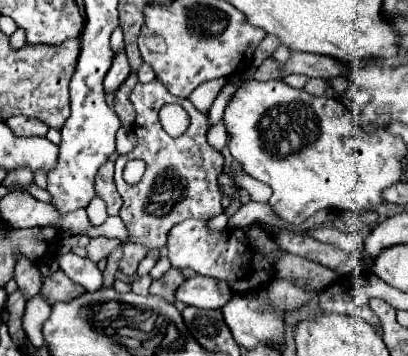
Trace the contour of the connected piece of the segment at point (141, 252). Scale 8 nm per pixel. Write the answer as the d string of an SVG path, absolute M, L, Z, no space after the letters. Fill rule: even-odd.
M152 80L150 84L136 84L136 88L130 94L130 100L136 108L136 124L134 132L140 140L140 144L130 152L124 154L116 160L116 188L124 200L120 208L120 218L124 220L132 240L136 244L124 244L124 258L120 260L120 270L128 276L132 276L138 268L138 262L146 256L146 248L162 248L166 242L166 234L174 224L184 222L186 218L200 218L200 220L210 220L212 216L222 212L220 206L220 192L218 192L218 180L212 168L220 168L222 162L214 160L214 152L208 148L210 144L206 142L206 132L210 128L208 124L208 114L198 112L188 98L176 98L172 96L160 80ZM164 104L180 104L188 116L190 116L190 126L184 132L184 136L172 138L164 132L158 110ZM128 160L144 160L146 162L146 172L144 178L130 186L122 178L122 170Z

